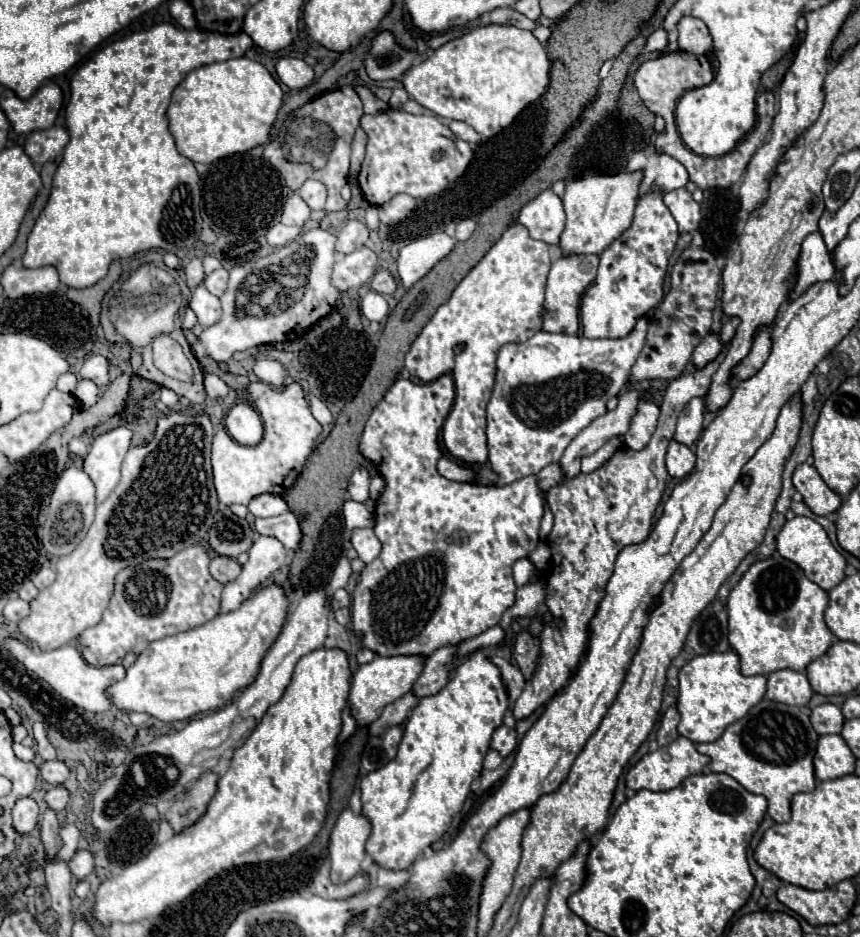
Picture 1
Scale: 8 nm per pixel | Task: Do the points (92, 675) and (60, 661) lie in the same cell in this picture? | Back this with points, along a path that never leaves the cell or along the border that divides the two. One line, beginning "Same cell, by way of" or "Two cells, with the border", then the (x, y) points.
Same cell, by way of (76, 671)

